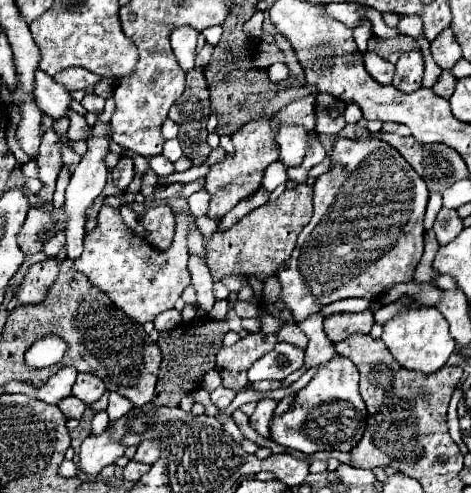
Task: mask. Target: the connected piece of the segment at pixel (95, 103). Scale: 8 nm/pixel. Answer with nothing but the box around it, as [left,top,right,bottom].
[82,93,104,115]

